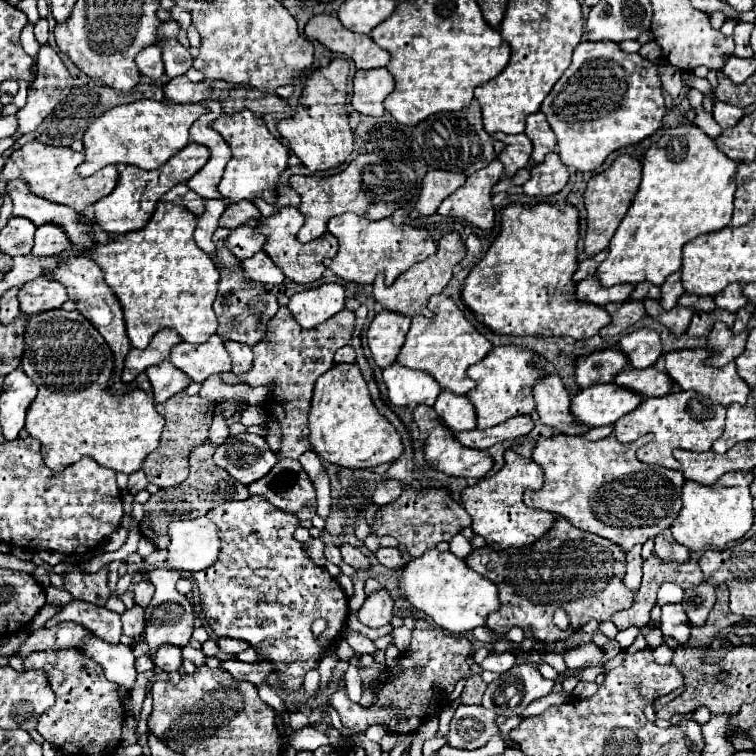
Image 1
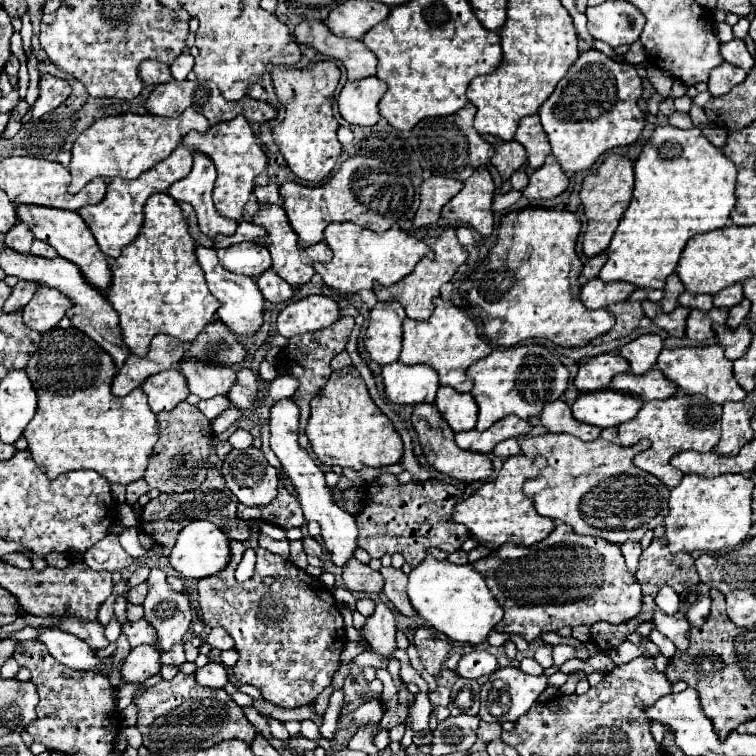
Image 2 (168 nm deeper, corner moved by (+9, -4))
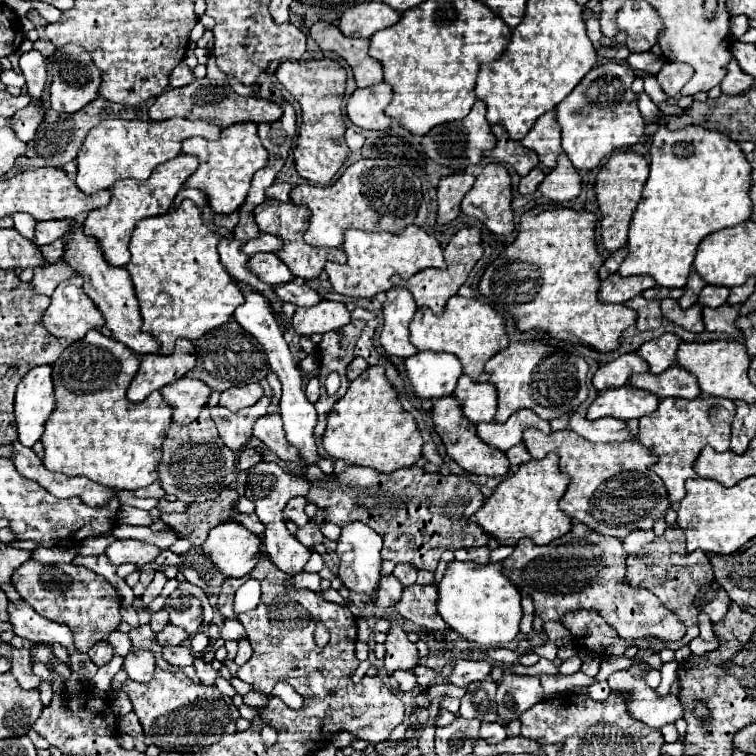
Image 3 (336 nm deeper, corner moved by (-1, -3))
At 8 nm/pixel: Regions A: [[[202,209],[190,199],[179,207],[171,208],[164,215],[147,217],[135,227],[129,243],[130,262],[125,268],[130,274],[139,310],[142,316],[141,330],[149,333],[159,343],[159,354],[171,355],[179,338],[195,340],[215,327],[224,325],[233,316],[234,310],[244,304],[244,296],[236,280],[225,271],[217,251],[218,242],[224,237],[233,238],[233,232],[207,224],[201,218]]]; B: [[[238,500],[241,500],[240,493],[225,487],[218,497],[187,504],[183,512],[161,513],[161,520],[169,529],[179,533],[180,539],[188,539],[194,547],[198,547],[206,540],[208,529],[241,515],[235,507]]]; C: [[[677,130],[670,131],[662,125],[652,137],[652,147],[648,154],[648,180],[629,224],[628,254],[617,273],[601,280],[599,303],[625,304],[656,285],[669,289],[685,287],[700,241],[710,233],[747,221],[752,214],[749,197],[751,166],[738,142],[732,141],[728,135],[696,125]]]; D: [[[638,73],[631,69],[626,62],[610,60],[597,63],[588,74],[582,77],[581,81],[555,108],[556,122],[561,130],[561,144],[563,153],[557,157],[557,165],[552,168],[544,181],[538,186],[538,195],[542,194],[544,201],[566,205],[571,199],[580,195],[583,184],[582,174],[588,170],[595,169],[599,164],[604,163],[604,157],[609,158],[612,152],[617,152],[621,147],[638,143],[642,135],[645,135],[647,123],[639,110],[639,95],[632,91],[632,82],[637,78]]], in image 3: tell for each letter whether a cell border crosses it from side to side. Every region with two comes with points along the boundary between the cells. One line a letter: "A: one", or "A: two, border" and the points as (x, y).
A: one
B: one
C: two, border (617, 273), (622, 276), (647, 274), (657, 284)
D: two, border (563, 151), (571, 164), (582, 173)

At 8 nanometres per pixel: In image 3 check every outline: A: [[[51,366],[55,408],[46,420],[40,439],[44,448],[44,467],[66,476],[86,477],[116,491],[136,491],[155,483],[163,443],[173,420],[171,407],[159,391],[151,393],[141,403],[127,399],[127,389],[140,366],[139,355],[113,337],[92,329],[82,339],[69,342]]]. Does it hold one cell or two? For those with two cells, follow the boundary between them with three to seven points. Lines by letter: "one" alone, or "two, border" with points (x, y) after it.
A: one

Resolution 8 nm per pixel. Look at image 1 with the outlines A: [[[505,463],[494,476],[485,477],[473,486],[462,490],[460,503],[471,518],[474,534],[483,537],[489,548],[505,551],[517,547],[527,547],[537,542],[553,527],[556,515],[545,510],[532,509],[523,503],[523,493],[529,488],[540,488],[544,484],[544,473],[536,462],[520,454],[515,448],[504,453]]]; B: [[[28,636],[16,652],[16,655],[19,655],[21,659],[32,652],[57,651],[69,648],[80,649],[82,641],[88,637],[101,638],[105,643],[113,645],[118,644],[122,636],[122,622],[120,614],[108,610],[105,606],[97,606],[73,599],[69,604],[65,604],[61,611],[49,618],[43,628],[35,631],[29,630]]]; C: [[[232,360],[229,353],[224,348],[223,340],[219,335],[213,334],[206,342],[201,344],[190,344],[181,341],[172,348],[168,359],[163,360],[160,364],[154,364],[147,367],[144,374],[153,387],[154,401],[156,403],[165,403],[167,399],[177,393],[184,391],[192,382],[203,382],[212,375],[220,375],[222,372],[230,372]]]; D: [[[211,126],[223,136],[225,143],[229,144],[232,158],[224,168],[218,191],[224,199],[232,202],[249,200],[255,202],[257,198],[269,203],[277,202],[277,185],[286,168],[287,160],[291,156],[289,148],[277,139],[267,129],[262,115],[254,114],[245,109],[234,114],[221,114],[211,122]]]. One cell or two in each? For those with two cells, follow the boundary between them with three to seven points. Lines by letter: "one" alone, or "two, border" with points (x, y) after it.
A: one
B: two, border (44, 627), (50, 627), (56, 623), (69, 620), (84, 626), (94, 636)
C: two, border (168, 358), (179, 368), (191, 380)
D: one

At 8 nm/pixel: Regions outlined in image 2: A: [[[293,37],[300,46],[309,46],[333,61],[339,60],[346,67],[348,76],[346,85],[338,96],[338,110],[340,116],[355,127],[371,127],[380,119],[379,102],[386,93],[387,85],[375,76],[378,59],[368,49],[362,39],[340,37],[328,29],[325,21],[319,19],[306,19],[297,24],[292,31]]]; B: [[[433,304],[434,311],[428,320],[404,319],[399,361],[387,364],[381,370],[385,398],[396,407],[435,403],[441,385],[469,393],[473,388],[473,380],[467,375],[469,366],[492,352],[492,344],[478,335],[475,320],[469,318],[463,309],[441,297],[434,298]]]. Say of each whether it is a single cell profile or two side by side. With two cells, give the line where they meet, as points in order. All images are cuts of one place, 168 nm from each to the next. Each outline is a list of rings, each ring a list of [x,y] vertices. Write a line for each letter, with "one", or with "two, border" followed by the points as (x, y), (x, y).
A: two, border (374, 76), (360, 79), (347, 82)
B: two, border (399, 362), (408, 364), (427, 363), (437, 373), (441, 384)

